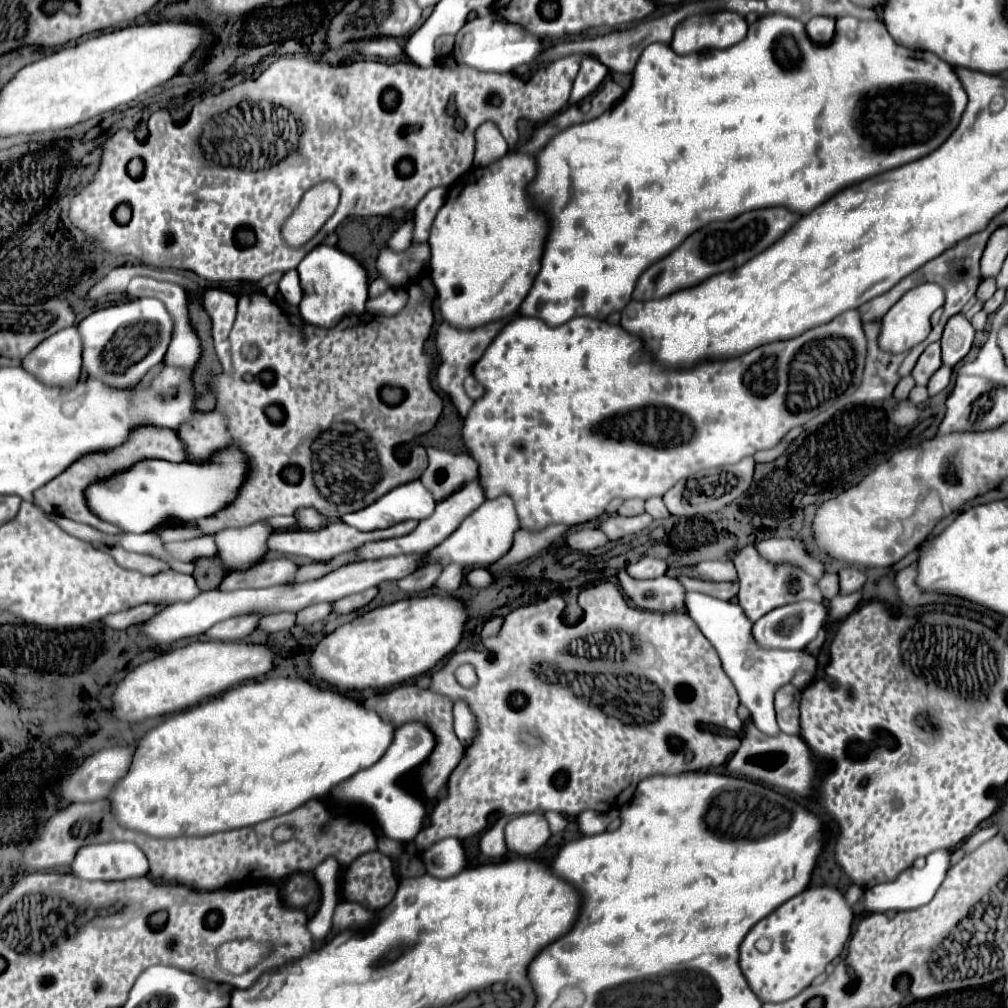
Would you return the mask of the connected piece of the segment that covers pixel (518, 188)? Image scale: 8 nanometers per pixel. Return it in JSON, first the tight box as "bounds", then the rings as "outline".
{"bounds":[429,152,547,328],"outline":[[[513,152],[489,166],[471,168],[451,186],[429,236],[429,276],[437,288],[439,312],[449,326],[481,328],[513,316],[525,300],[539,272],[547,236],[547,222],[525,192],[533,176],[535,158]]]}

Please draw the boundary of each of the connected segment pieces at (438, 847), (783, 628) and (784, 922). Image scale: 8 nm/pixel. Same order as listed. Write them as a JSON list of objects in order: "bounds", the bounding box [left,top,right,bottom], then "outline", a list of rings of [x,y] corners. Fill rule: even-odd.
[{"bounds":[421,838,467,878],"outline":[[[445,838],[433,844],[421,858],[427,872],[435,878],[451,878],[467,866],[465,848],[457,838]]]},{"bounds":[753,600,827,650],"outline":[[[809,600],[797,602],[797,604],[787,604],[787,606],[767,612],[763,618],[759,618],[753,624],[753,638],[763,648],[801,650],[807,646],[807,642],[811,642],[817,636],[819,628],[825,624],[825,618],[827,618],[827,608],[823,604],[815,604]]]},{"bounds":[739,886,853,1002],"outline":[[[811,886],[759,920],[741,942],[739,958],[739,966],[757,998],[761,1002],[783,1002],[805,990],[841,954],[851,934],[851,920],[853,914],[849,914],[843,894],[829,886]],[[761,938],[771,942],[767,952],[757,948],[757,940]]]}]

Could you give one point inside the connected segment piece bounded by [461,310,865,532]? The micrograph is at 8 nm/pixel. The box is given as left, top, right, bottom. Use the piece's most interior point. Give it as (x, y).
(574, 416)

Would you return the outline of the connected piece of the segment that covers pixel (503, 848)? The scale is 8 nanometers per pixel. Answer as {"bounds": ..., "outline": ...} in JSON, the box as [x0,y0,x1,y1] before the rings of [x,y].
{"bounds":[479,822,507,860],"outline":[[[497,822],[493,828],[489,828],[481,836],[479,848],[481,848],[481,852],[485,856],[495,858],[495,860],[501,860],[501,858],[507,856],[507,844],[505,844],[505,838],[503,838],[503,826],[505,826],[505,822]]]}

